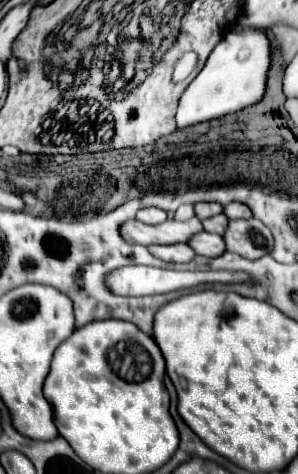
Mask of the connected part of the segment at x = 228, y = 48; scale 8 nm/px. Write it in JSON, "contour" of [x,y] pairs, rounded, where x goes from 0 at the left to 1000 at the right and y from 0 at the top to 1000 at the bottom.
{"contour":[[[822,57],[815,70],[762,70],[708,108],[681,150],[607,200],[594,230],[594,268],[614,272],[674,255],[748,247],[876,213],[889,200],[889,167],[909,129],[903,120],[909,99],[883,65],[856,57]]]}

